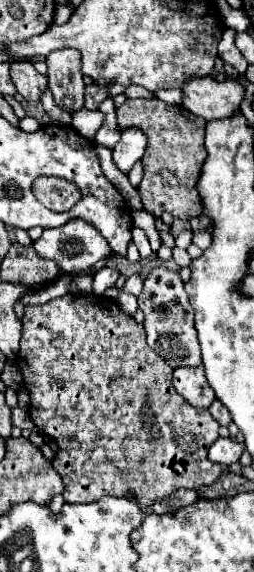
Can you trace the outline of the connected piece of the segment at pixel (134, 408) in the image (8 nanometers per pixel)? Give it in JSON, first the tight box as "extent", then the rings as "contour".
{"extent":[17,292,223,508],"contour":[[[67,292],[65,296],[49,300],[43,306],[25,306],[21,350],[19,350],[17,360],[19,360],[23,380],[25,380],[25,388],[27,388],[29,398],[31,398],[31,404],[29,404],[31,420],[45,436],[55,440],[57,446],[59,446],[57,458],[53,460],[53,468],[63,478],[63,484],[65,484],[63,498],[65,498],[65,502],[81,502],[81,504],[85,504],[85,502],[97,502],[103,496],[133,496],[143,508],[151,508],[155,500],[161,500],[161,498],[173,494],[179,488],[197,490],[201,486],[213,484],[221,476],[223,468],[217,466],[215,462],[209,462],[209,458],[207,458],[209,446],[219,438],[217,420],[205,408],[193,408],[193,406],[189,406],[189,402],[185,402],[185,398],[181,398],[177,394],[177,390],[171,384],[173,368],[165,360],[161,360],[157,356],[157,352],[153,352],[147,346],[143,326],[137,324],[133,316],[127,316],[117,306],[117,302],[111,302],[105,296],[97,298],[97,294],[85,294],[83,296],[83,294]]]}

